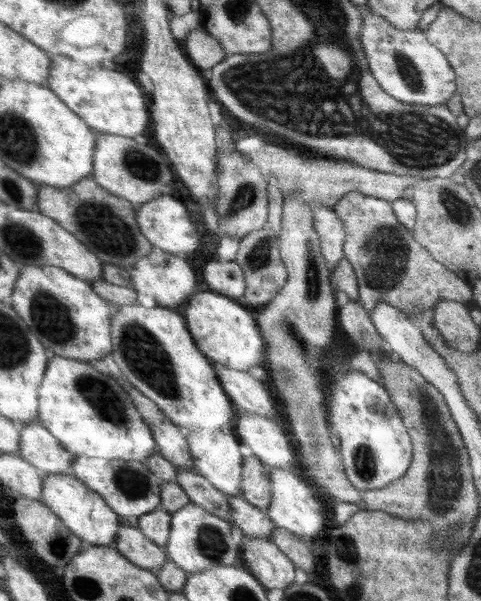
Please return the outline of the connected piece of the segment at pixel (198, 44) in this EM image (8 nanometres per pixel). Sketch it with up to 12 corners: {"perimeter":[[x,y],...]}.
{"perimeter":[[202,25],[186,35],[183,49],[201,71],[226,57]]}

